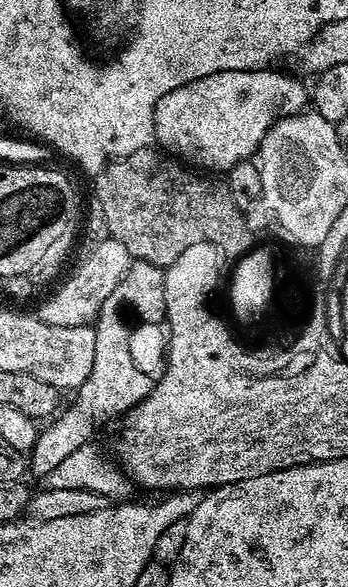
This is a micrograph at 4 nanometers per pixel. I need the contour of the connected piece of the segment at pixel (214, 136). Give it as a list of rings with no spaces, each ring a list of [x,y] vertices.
[[[278,68],[216,72],[212,76],[204,76],[200,80],[184,84],[162,97],[154,109],[154,142],[167,155],[199,171],[225,172],[238,162],[253,159],[257,155],[258,145],[264,140],[264,136],[270,131],[270,126],[283,111],[302,112],[307,109],[307,106],[307,83],[305,86],[300,79],[293,78],[290,74],[281,74]]]

